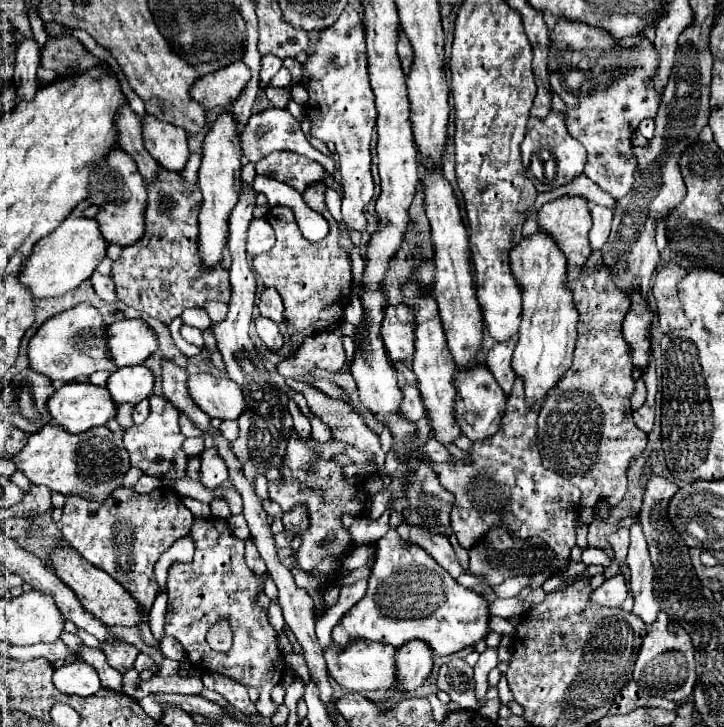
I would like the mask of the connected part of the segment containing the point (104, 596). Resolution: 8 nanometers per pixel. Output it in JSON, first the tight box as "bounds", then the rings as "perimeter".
{"bounds":[49,547,143,627],"perimeter":[[[55,547],[49,551],[49,563],[55,571],[55,575],[77,595],[77,599],[81,601],[81,605],[93,613],[95,619],[103,621],[105,625],[113,625],[113,627],[137,627],[139,621],[143,619],[137,607],[137,601],[115,581],[111,579],[105,571],[93,567],[91,563],[83,561],[83,557],[79,557],[79,553],[75,553],[75,549],[71,547]]]}

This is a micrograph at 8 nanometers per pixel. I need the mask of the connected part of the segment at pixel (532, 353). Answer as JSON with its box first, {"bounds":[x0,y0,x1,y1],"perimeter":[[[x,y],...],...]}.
{"bounds":[509,231,579,407],"perimeter":[[[537,231],[529,239],[521,239],[521,243],[511,251],[509,265],[521,289],[523,305],[521,329],[511,369],[523,379],[527,407],[543,407],[549,391],[571,367],[573,347],[577,341],[579,315],[571,305],[571,291],[563,287],[567,279],[567,259],[559,253],[559,247],[551,241],[551,237]]]}

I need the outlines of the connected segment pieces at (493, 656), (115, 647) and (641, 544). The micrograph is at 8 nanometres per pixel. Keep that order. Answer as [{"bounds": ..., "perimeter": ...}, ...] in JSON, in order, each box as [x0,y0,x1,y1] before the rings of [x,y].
[{"bounds":[475,647,499,705],"perimeter":[[[487,647],[485,653],[479,655],[479,661],[477,661],[477,665],[475,665],[475,685],[477,685],[479,705],[485,705],[483,697],[485,697],[487,689],[489,689],[489,685],[487,685],[487,675],[489,675],[489,671],[497,665],[497,661],[499,661],[499,659],[497,659],[497,647]]]},{"bounds":[99,639,139,673],"perimeter":[[[113,639],[111,643],[101,643],[99,649],[105,653],[107,663],[111,667],[115,667],[119,673],[125,673],[127,669],[131,669],[133,661],[139,653],[139,649],[135,645],[123,641],[123,639]]]},{"bounds":[627,509,659,627],"perimeter":[[[631,509],[631,517],[633,517],[633,525],[629,527],[631,543],[629,543],[627,565],[631,571],[631,589],[633,589],[633,601],[635,601],[633,613],[641,617],[647,627],[651,627],[659,613],[659,601],[653,591],[653,565],[649,559],[647,541],[643,537],[637,511]]]}]

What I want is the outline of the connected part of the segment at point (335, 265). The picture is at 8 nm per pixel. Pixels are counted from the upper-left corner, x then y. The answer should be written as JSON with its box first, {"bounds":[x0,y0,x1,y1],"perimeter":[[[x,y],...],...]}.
{"bounds":[253,182,351,331],"perimeter":[[[324,182],[309,186],[303,193],[303,201],[307,203],[307,207],[327,219],[329,235],[319,243],[313,243],[301,235],[299,227],[287,229],[287,241],[283,241],[285,237],[279,237],[279,243],[273,245],[271,251],[257,255],[253,259],[253,269],[265,285],[277,289],[277,293],[281,295],[285,305],[285,321],[291,327],[295,327],[297,331],[331,329],[343,319],[343,307],[347,305],[351,295],[351,259],[337,243],[339,229],[337,221],[325,208]]]}

